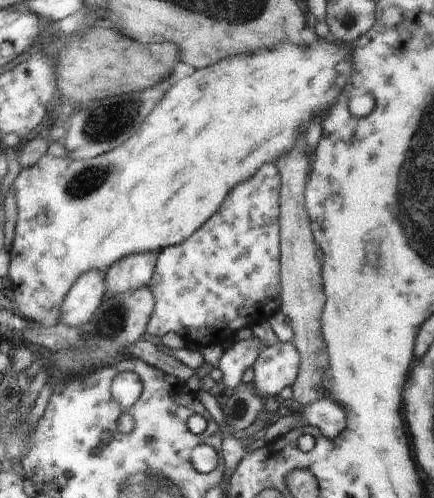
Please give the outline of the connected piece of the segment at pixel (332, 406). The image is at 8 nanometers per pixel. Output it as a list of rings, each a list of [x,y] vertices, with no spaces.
[[[325,397],[304,408],[304,412],[299,414],[304,424],[316,427],[326,438],[335,439],[347,425],[345,410],[334,399]]]

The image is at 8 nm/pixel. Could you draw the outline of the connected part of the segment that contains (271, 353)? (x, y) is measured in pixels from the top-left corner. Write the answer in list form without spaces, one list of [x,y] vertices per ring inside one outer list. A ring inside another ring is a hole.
[[[276,342],[273,345],[264,347],[256,362],[253,364],[254,380],[252,387],[262,396],[275,396],[277,397],[281,390],[286,386],[290,386],[296,380],[299,373],[300,355],[297,348],[292,342]]]

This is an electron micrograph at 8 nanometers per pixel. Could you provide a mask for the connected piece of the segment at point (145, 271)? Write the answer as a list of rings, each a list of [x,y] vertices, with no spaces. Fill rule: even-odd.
[[[142,251],[111,264],[105,272],[108,292],[120,294],[146,287],[154,274],[158,255],[158,251]]]

